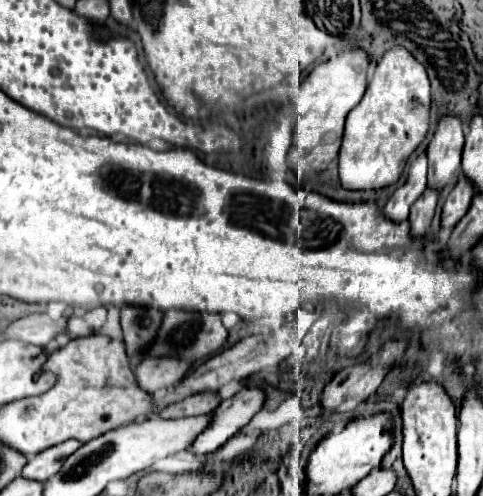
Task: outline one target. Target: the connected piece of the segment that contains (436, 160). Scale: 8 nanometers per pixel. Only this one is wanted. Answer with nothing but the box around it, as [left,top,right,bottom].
[428,118,464,192]

